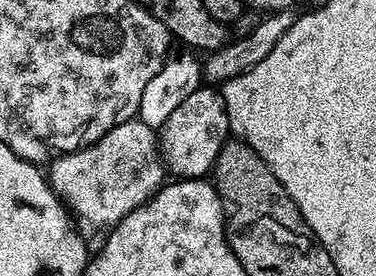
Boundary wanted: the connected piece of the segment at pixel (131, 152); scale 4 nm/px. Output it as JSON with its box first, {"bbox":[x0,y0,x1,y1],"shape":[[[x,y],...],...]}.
{"bbox":[46,119,166,227],"shape":[[[139,119],[115,125],[110,131],[106,131],[106,135],[102,135],[102,139],[98,139],[93,145],[87,145],[85,149],[61,153],[46,169],[48,184],[65,206],[77,218],[88,219],[91,223],[103,227],[118,224],[123,217],[130,215],[132,211],[156,196],[165,184],[164,175],[166,176],[166,165],[162,160],[157,130]]]}

